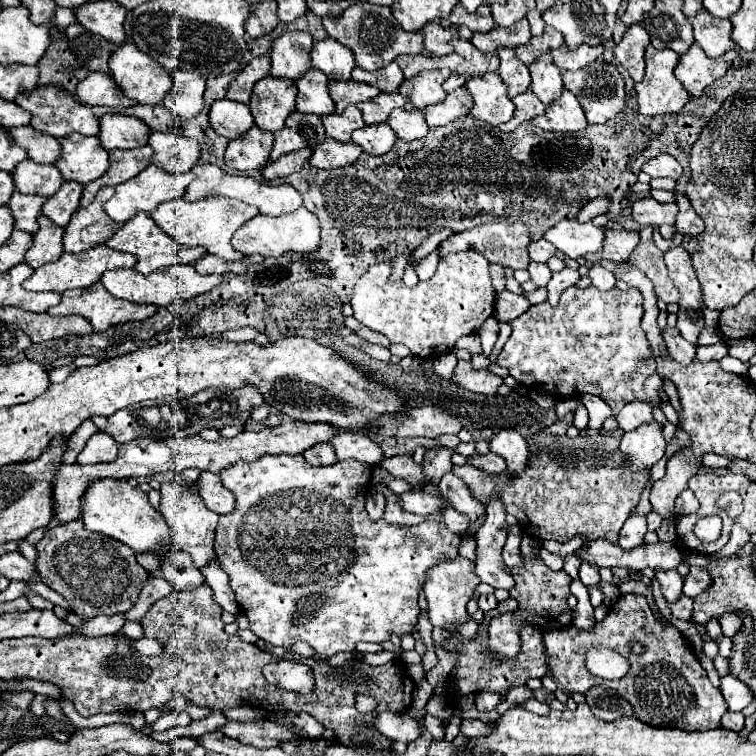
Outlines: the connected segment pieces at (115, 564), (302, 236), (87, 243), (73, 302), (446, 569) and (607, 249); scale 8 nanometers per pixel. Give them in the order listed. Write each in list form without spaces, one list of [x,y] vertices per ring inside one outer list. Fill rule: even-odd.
[[[79,519],[49,529],[35,549],[35,567],[41,573],[41,581],[63,595],[73,613],[81,619],[129,611],[149,577],[149,573],[137,563],[131,547],[83,529]]]
[[[305,207],[295,209],[293,213],[281,215],[281,217],[269,217],[269,215],[257,215],[251,221],[247,221],[243,227],[239,227],[233,235],[233,245],[243,255],[263,255],[263,257],[281,257],[283,253],[295,251],[295,253],[313,253],[319,249],[321,237],[319,237],[319,219],[307,211]]]
[[[103,187],[97,191],[93,203],[85,209],[79,209],[63,235],[63,249],[67,253],[81,253],[95,245],[105,245],[109,237],[121,227],[121,223],[113,221],[105,211],[103,203],[115,193],[115,187]]]
[[[95,283],[85,289],[65,291],[61,303],[47,311],[53,315],[83,315],[95,331],[105,331],[117,323],[147,319],[155,315],[157,307],[113,297],[101,283]]]
[[[455,557],[455,559],[445,559],[427,571],[423,589],[427,595],[427,603],[429,603],[429,619],[435,627],[445,625],[447,621],[453,621],[453,623],[467,621],[465,607],[467,607],[467,601],[473,597],[475,587],[479,585],[479,579],[475,577],[473,567],[475,567],[473,561],[465,557]]]
[[[605,229],[605,245],[599,253],[595,255],[585,255],[587,261],[595,263],[597,259],[611,259],[617,263],[627,261],[627,257],[631,255],[631,251],[635,249],[635,245],[639,243],[639,233],[637,231],[629,231],[629,229],[621,229],[621,231],[613,231],[613,229]]]

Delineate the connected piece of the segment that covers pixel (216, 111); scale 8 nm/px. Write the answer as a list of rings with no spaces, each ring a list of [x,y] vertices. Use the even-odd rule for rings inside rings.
[[[219,99],[209,109],[209,123],[217,135],[233,139],[241,137],[243,133],[247,133],[247,129],[253,127],[253,117],[249,105]]]

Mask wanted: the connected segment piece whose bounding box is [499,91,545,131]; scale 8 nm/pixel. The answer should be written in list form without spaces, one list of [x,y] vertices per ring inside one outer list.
[[[527,91],[527,93],[523,93],[523,95],[513,97],[513,103],[515,103],[515,115],[513,115],[511,121],[499,125],[501,131],[513,131],[513,129],[517,129],[523,121],[529,121],[529,119],[545,113],[545,105],[537,99],[537,95],[535,95],[533,91]]]

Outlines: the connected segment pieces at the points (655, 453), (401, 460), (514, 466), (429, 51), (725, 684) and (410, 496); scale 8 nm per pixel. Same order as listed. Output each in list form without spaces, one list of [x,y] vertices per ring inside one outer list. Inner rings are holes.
[[[643,423],[621,437],[621,451],[629,459],[631,469],[651,469],[663,455],[667,441],[663,437],[663,427],[653,423]]]
[[[397,455],[381,461],[381,467],[385,467],[391,475],[403,477],[411,485],[427,485],[429,479],[423,473],[423,467],[413,461],[411,455]]]
[[[515,429],[499,431],[489,443],[489,449],[505,459],[507,471],[511,473],[523,471],[523,465],[527,461],[527,441],[519,435],[519,431]]]
[[[427,23],[423,27],[423,35],[425,35],[425,49],[423,53],[429,57],[441,57],[441,55],[449,55],[451,53],[451,45],[449,41],[453,37],[459,39],[469,39],[471,31],[467,27],[443,27],[441,23]]]
[[[731,675],[721,677],[721,693],[729,711],[743,711],[753,701],[751,689],[747,689],[747,685],[741,685],[741,681]]]
[[[425,491],[403,493],[401,503],[403,503],[405,511],[417,513],[417,515],[431,515],[435,511],[441,511],[441,507],[443,507],[443,501],[437,495],[431,495]]]

